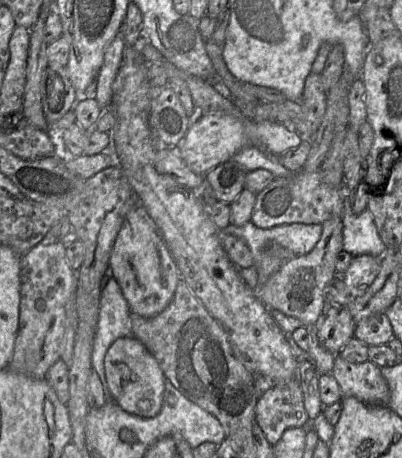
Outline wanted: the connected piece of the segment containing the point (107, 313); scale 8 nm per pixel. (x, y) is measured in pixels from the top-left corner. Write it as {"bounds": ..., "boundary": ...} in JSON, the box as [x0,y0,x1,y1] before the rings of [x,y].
{"bounds":[91,276,133,387],"boundary":[[[104,276],[91,365],[92,369],[98,369],[105,387],[108,387],[108,384],[105,377],[104,357],[116,339],[133,336],[130,313],[128,302],[116,279]]]}

